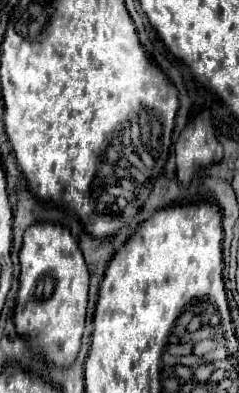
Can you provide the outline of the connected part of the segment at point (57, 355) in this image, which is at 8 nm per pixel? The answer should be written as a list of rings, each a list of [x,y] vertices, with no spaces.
[[[38,221],[24,233],[20,249],[20,289],[16,297],[16,331],[32,339],[32,347],[42,349],[48,363],[70,365],[78,351],[86,323],[88,269],[70,229],[60,223]]]

